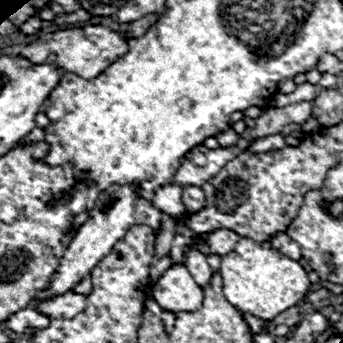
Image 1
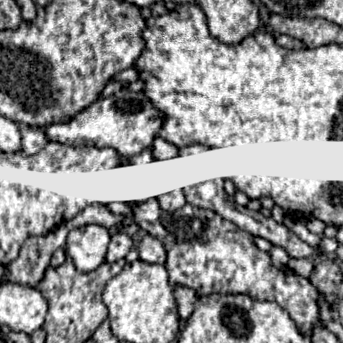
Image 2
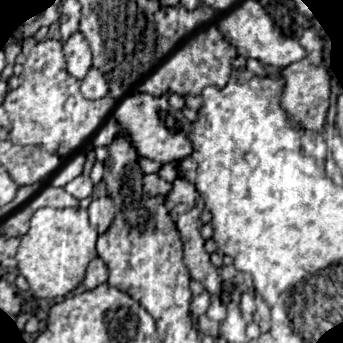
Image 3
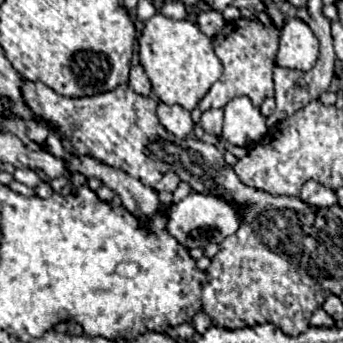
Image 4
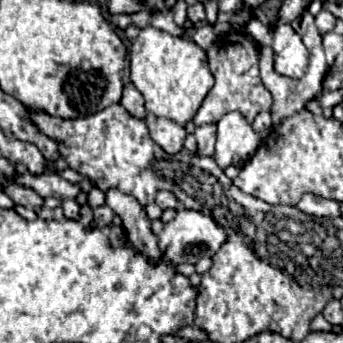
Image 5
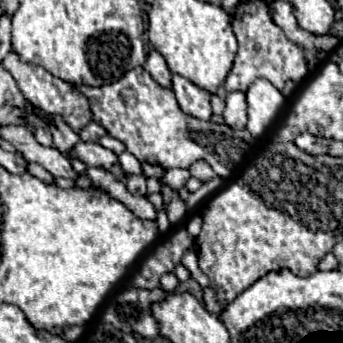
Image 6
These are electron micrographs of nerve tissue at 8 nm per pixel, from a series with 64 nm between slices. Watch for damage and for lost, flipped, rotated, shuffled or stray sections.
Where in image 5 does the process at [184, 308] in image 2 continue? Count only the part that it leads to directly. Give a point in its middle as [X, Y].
[132, 100]

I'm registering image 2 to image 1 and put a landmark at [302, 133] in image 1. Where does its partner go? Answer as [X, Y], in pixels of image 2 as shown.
[285, 263]

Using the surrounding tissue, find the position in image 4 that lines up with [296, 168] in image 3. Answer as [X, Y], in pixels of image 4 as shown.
[98, 298]

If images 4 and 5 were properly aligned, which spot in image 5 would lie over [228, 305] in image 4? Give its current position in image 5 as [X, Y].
[229, 317]

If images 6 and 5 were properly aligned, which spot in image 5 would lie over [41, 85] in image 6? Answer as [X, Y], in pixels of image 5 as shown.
[16, 120]

